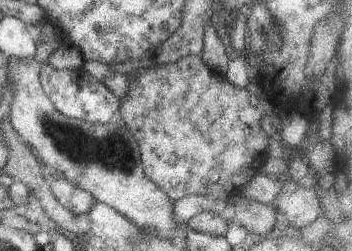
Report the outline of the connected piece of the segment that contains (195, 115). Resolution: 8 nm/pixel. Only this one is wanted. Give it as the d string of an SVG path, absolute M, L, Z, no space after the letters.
M189 54L181 57L175 63L156 64L150 68L132 70L126 77L129 79L129 94L121 101L118 115L119 120L134 134L139 141L141 149L141 160L146 175L163 189L170 200L179 200L192 194L212 196L221 200L228 200L230 203L240 195L239 191L243 185L248 183L256 174L261 174L260 169L268 156L268 139L270 136L260 129L260 119L264 114L273 113L280 116L280 111L271 105L271 98L262 95L260 98L253 96L246 88L239 88L230 83L224 76L211 70L199 55Z

